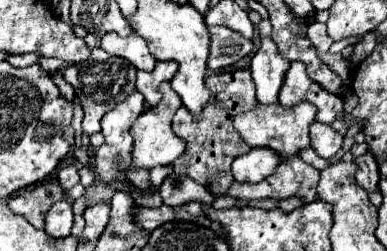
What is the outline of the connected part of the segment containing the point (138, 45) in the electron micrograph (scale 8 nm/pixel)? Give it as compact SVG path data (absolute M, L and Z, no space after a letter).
M116 32L104 34L102 40L100 40L100 48L106 50L108 54L112 54L112 56L126 58L138 70L150 72L154 68L154 64L156 64L156 58L150 54L146 40L140 38L134 32L130 36L126 36L126 38L120 38Z

